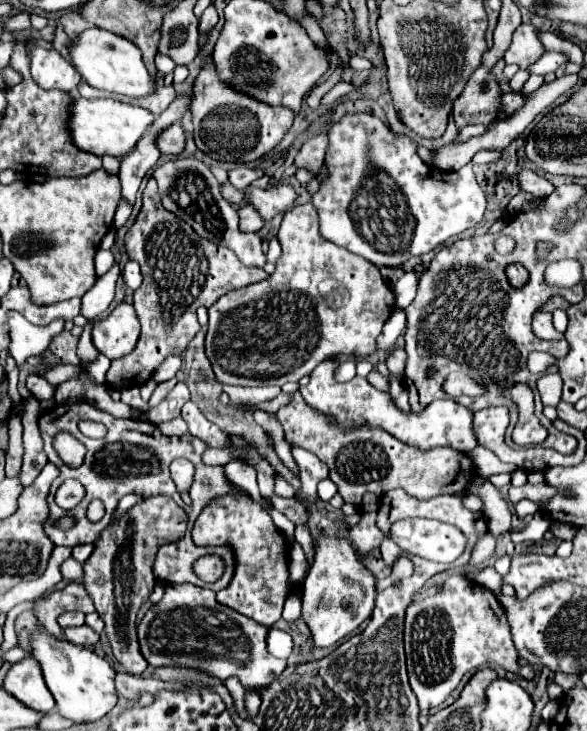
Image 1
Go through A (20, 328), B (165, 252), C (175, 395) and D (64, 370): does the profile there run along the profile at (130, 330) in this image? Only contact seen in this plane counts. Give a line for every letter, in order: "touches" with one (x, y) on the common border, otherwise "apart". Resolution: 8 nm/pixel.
A: apart
B: touches (139, 333)
C: apart
D: apart

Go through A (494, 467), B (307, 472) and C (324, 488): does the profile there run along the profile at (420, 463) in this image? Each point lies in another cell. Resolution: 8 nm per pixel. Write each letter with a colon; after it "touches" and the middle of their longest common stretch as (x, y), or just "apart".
A: touches (472, 462)
B: touches (314, 455)
C: touches (334, 483)

